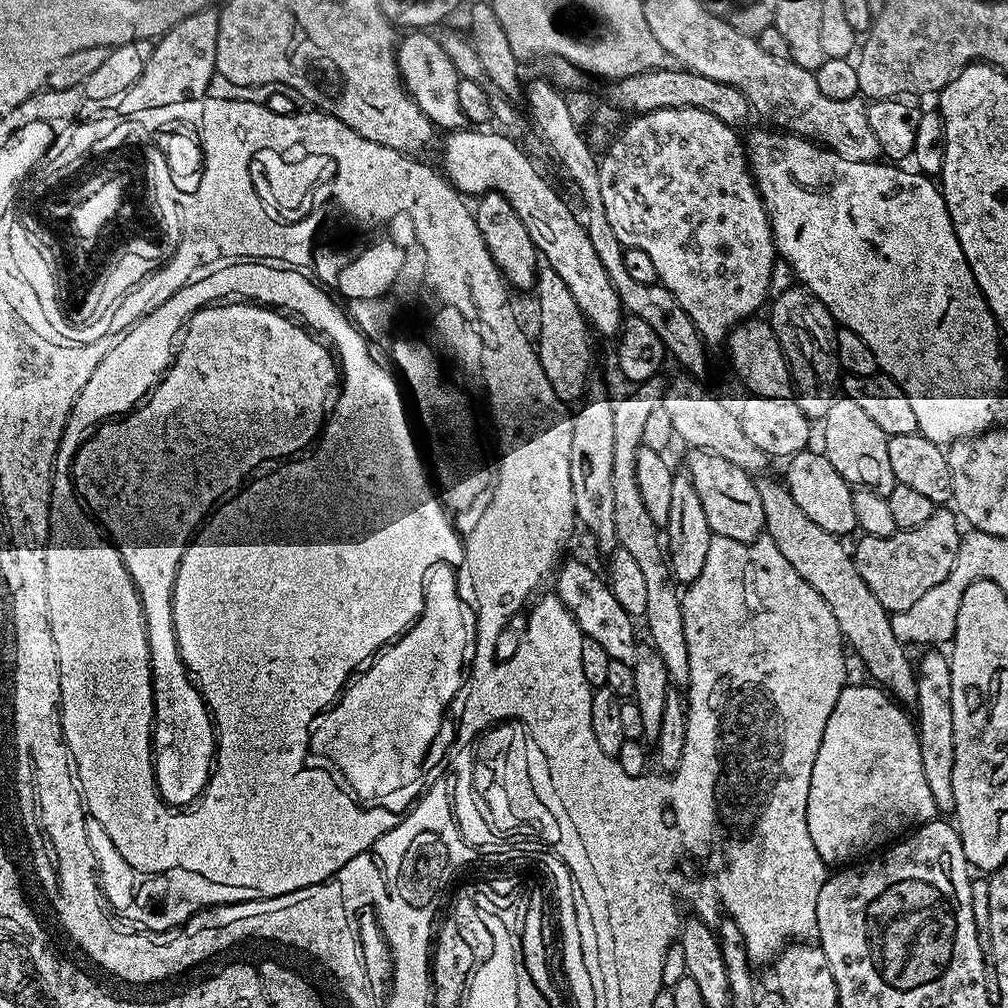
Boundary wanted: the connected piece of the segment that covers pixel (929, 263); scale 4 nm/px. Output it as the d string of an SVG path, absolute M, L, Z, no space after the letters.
M764 128L746 136L746 155L752 179L756 182L760 197L764 199L764 209L768 212L768 221L772 224L772 238L776 242L779 259L787 262L792 267L793 277L823 302L839 327L854 330L854 334L858 334L858 338L862 338L862 342L870 346L879 371L891 378L906 394L906 398L910 398L910 406L914 409L916 427L920 435L930 438L938 445L947 446L963 436L975 436L991 429L997 423L995 392L1004 384L1004 360L1000 357L1002 333L988 300L980 292L978 282L962 254L962 246L952 225L943 191L919 171L907 172L904 166L897 166L892 162L884 162L881 168L872 168L876 166L869 162L850 162L803 136Z

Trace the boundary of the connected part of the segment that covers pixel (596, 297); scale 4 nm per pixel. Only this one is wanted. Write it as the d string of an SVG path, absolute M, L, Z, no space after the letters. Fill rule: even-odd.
M491 130L449 131L444 137L443 171L448 183L457 192L472 195L472 198L479 198L485 192L502 193L510 206L514 206L514 214L522 218L522 226L526 226L543 263L566 282L588 324L604 336L615 337L622 319L620 299L614 286L610 286L610 278L606 278L606 270L602 270L602 262L598 262L594 246L590 246L588 229L532 165L531 158L520 149L521 145Z

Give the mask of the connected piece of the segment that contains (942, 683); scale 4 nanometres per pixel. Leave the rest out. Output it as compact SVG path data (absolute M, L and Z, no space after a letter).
M928 652L918 660L916 681L918 698L914 705L914 723L916 737L922 750L922 770L926 774L926 783L939 811L951 813L955 809L954 786L954 714L952 713L952 687L950 674L952 666L947 655L940 652Z

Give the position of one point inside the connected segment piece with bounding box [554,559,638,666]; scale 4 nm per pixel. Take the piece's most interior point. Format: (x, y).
(599, 615)

